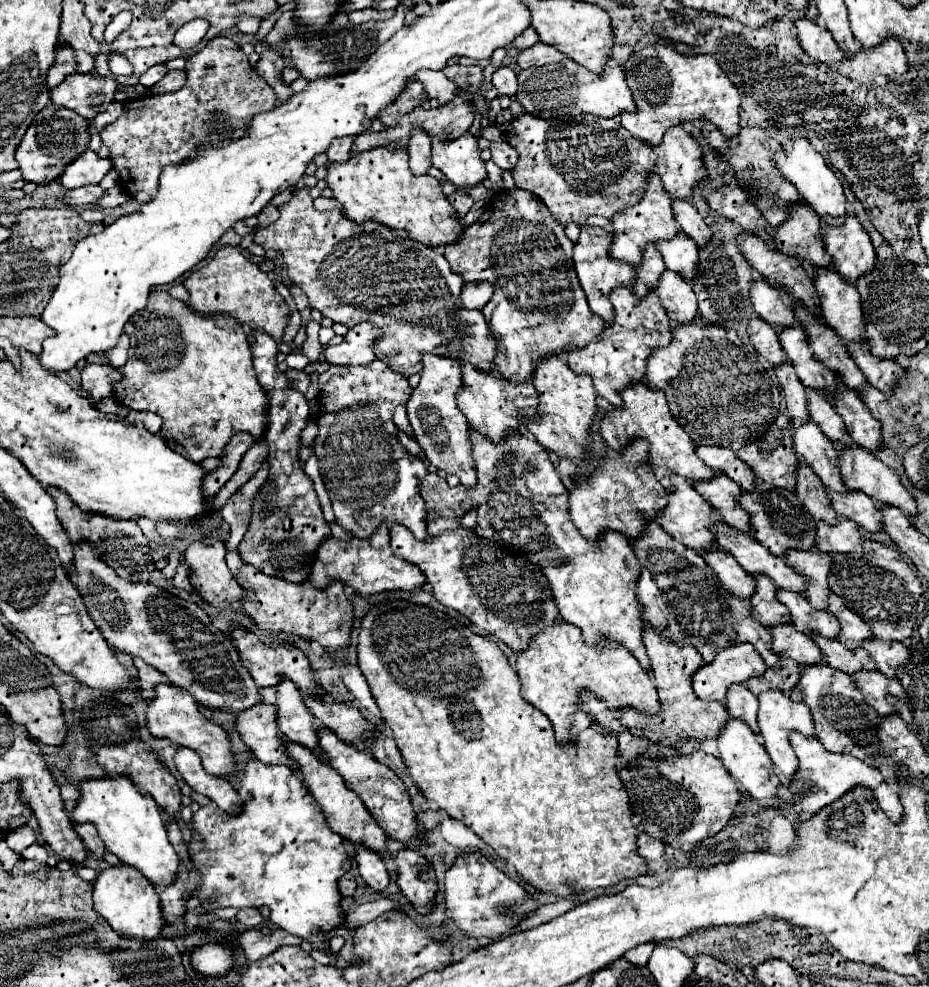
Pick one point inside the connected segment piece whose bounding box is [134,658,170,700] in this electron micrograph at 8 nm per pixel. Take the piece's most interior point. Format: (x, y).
(150, 677)

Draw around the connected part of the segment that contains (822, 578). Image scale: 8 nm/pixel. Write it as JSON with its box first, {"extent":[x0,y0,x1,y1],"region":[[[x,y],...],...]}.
{"extent":[786,550,832,610],"region":[[[790,550],[786,554],[786,564],[790,564],[800,576],[806,578],[806,600],[814,608],[828,610],[828,598],[832,596],[832,590],[828,586],[828,576],[832,572],[832,556],[818,550]]]}

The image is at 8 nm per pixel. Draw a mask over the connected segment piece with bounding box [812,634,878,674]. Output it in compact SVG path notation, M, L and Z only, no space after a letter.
M812 634L812 638L820 646L826 664L830 664L836 670L842 670L846 674L854 674L858 670L878 670L874 660L870 660L868 652L862 648L848 650L838 640L830 640L830 638L824 638L818 634Z

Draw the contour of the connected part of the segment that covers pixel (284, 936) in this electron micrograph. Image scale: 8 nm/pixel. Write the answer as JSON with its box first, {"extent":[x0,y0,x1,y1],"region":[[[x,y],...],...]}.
{"extent":[240,928,302,960],"region":[[[276,928],[272,934],[264,936],[260,930],[248,930],[240,936],[240,944],[248,956],[248,960],[260,960],[276,952],[280,946],[300,946],[302,938],[288,934],[286,930]]]}

